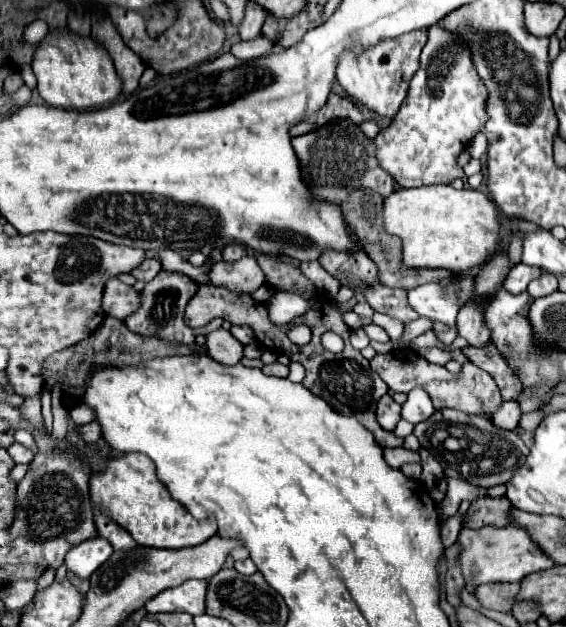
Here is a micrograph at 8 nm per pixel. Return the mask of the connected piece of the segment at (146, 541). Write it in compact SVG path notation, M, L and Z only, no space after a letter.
M130 453L110 459L106 471L90 479L90 493L94 505L98 505L120 527L128 529L132 539L144 547L164 547L164 549L194 547L210 539L218 529L212 517L206 521L198 521L180 501L174 501L166 485L158 481L156 465L146 455L140 453Z

